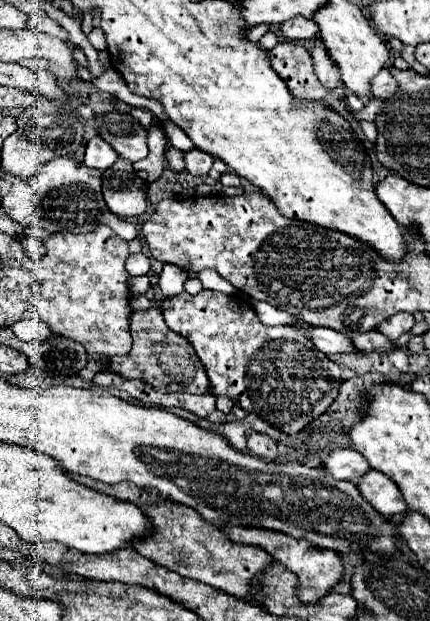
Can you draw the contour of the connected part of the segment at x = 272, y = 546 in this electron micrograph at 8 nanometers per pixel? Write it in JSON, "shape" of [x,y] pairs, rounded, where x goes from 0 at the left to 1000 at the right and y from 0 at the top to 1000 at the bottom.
{"shape":[[[514,847],[514,850],[542,873],[607,879],[621,892],[635,895],[635,902],[653,905],[677,921],[686,921],[695,931],[691,960],[709,973],[747,966],[756,957],[765,957],[765,947],[779,944],[798,928],[798,908],[793,908],[793,899],[779,886],[747,886],[747,882],[728,879],[723,873],[686,870],[686,866],[672,866],[667,860],[644,860],[635,853],[598,853],[598,847]]]}

